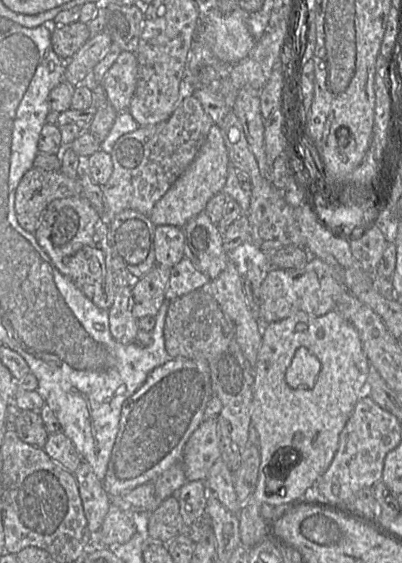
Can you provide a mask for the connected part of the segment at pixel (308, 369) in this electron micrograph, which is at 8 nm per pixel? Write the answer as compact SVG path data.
M307 348L296 350L286 371L285 380L293 389L312 388L320 372L320 361Z

